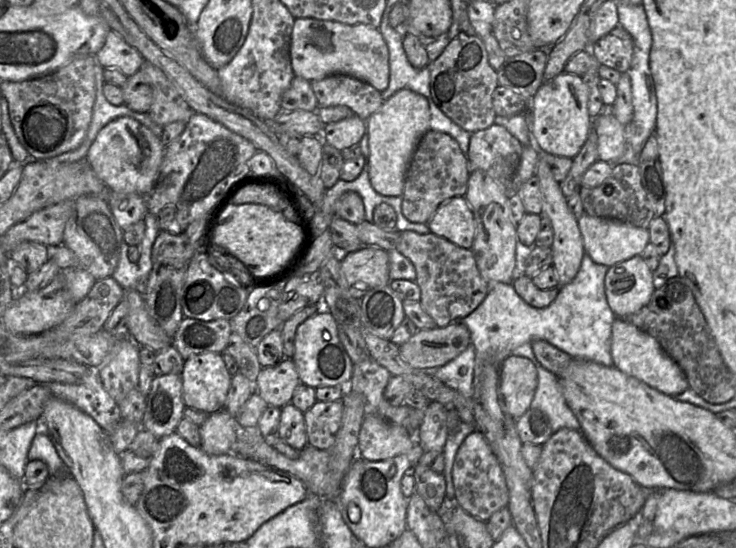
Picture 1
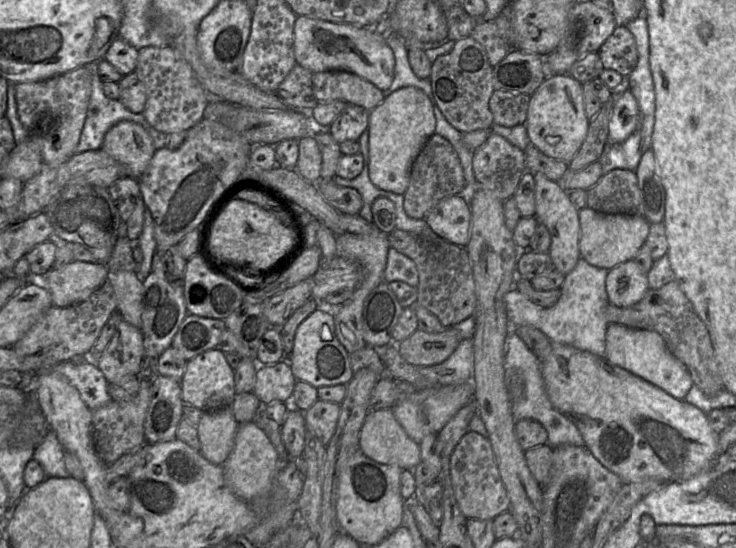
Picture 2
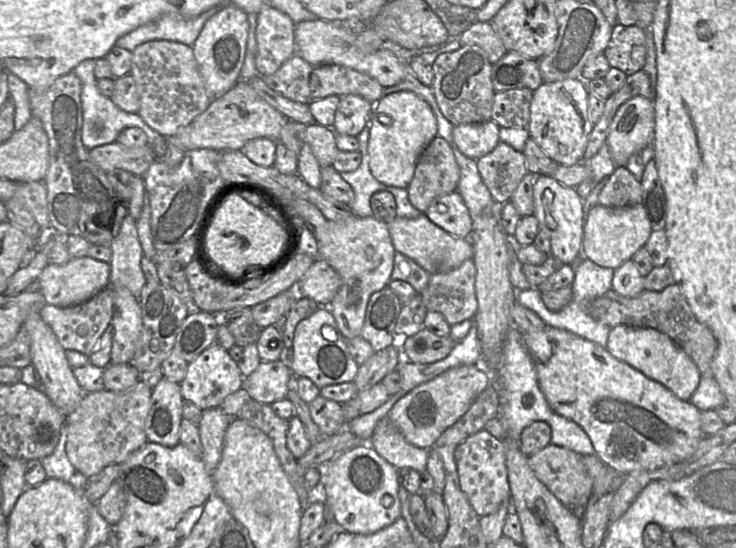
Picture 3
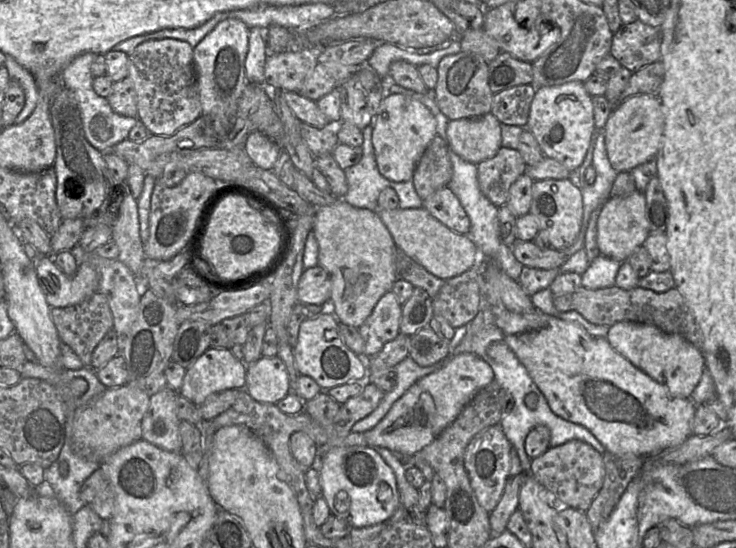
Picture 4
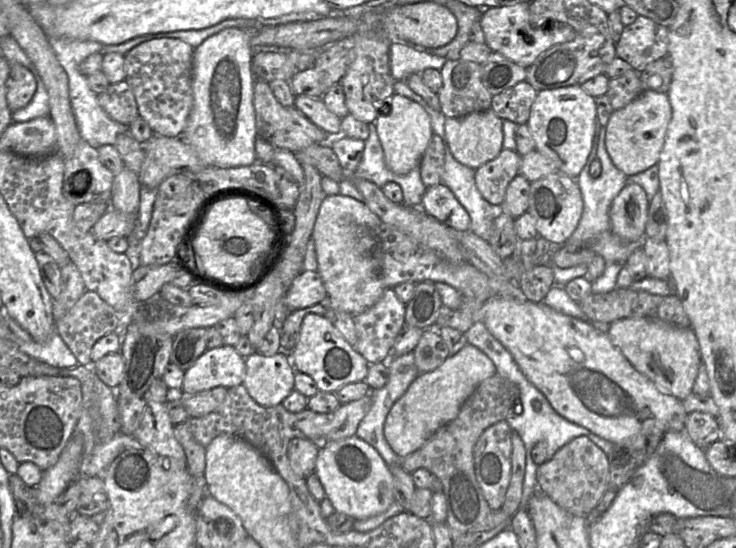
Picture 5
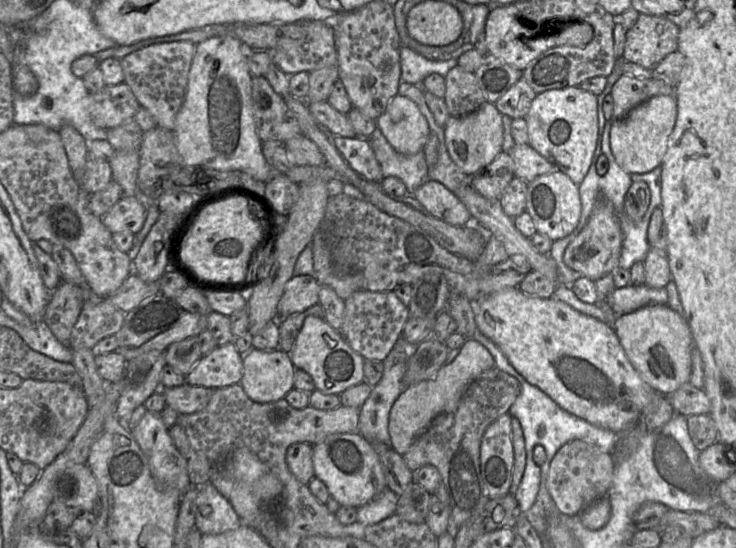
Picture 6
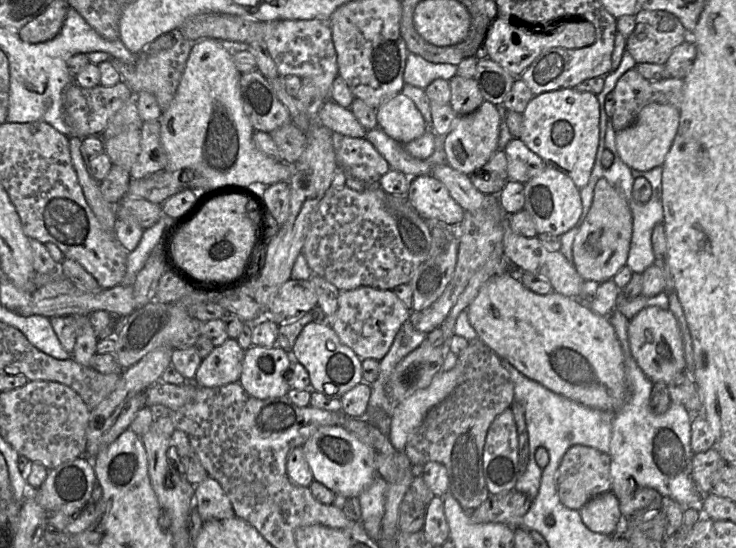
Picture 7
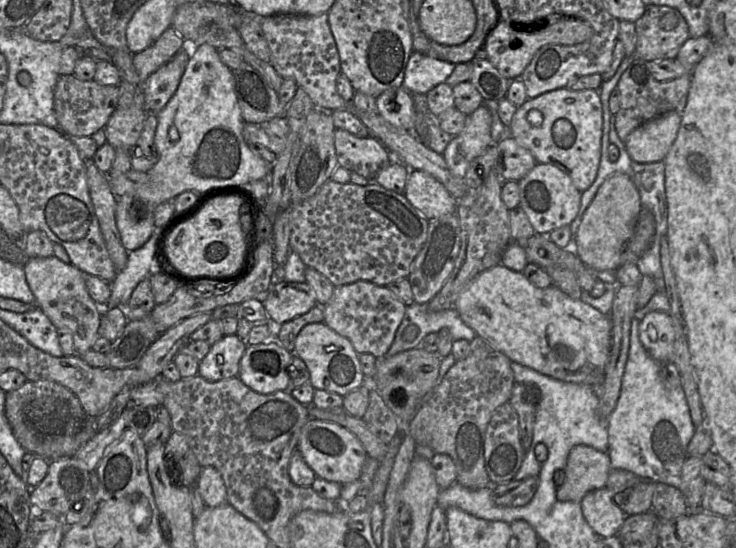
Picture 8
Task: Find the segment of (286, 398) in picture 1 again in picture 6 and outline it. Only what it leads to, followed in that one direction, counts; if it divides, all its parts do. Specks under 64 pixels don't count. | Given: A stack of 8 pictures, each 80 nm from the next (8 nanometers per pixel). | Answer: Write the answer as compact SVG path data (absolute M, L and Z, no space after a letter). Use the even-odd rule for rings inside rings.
M252 348L243 356L243 375L239 382L246 395L258 403L274 402L284 398L293 386L293 363L282 349L264 351Z

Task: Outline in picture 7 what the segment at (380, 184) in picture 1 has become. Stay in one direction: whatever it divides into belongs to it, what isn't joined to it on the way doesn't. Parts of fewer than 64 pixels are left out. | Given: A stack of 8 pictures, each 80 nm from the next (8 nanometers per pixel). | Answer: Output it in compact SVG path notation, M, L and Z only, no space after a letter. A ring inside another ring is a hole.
M401 92L377 109L378 127L400 144L407 144L422 136L427 123L414 102Z

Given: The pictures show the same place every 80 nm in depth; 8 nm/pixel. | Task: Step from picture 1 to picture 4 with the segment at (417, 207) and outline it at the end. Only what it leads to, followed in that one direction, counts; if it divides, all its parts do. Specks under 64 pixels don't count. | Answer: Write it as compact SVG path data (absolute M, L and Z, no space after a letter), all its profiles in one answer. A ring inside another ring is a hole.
M436 135L416 165L412 176L414 188L424 201L435 191L447 186L451 178L452 163L446 145Z

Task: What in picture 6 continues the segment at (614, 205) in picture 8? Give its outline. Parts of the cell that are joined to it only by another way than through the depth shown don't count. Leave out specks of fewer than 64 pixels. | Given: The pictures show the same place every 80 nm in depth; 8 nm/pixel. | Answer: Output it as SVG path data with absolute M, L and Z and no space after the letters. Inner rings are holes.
M602 196L598 199L587 224L565 249L563 261L567 267L578 271L582 277L596 281L606 274L613 274L619 268L621 249L620 222L614 213L612 203Z

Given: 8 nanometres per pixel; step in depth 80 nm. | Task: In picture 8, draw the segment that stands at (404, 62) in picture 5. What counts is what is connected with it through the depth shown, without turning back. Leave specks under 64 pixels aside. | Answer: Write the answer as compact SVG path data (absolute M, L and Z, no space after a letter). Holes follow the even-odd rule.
M412 51L406 65L403 87L411 94L425 95L454 71L456 64Z

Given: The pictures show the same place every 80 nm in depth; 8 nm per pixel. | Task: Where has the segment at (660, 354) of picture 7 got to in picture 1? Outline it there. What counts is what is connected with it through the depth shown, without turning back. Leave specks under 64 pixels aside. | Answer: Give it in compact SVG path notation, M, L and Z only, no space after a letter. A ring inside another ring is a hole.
M616 318L612 324L611 356L613 366L617 369L663 394L676 396L689 387L686 375L678 364L663 351L659 342L623 318Z

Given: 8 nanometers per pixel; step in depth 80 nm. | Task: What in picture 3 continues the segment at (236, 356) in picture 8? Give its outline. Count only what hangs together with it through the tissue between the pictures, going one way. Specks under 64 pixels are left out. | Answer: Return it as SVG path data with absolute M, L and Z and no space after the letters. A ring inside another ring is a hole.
M211 345L188 363L186 375L180 386L184 399L193 402L201 410L208 410L218 408L229 394L243 388L244 377L228 350Z

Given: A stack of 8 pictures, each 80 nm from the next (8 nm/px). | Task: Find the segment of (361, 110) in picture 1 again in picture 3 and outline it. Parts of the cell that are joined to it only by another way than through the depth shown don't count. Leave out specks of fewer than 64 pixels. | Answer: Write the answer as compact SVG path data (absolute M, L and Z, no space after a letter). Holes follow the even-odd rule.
M340 65L314 67L309 87L311 100L354 94L372 104L382 98L384 89L376 79Z

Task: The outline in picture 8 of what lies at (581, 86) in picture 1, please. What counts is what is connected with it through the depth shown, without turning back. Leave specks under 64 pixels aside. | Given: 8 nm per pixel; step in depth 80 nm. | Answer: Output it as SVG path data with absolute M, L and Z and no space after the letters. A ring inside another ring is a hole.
M562 87L545 92L535 98L528 98L517 108L507 134L527 148L538 163L553 164L566 172L576 188L583 192L595 181L601 161L603 135L603 107L599 90L572 90Z

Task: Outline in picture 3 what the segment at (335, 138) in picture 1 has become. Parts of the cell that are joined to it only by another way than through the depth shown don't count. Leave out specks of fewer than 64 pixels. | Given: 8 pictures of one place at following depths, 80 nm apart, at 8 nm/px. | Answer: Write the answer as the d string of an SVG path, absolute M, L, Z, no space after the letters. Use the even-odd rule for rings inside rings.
M354 94L339 97L332 129L336 135L357 137L371 121L374 104Z

